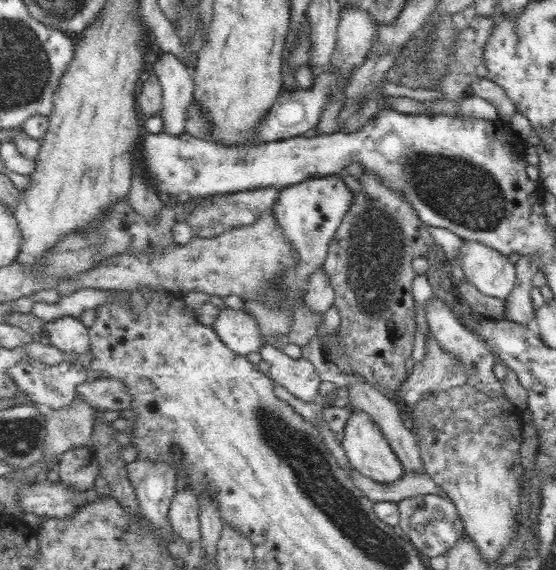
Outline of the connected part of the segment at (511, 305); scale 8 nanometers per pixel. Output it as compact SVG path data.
M520 258L515 265L515 284L504 299L503 319L516 325L527 327L535 317L531 302L532 277L537 272L534 265L526 258Z

